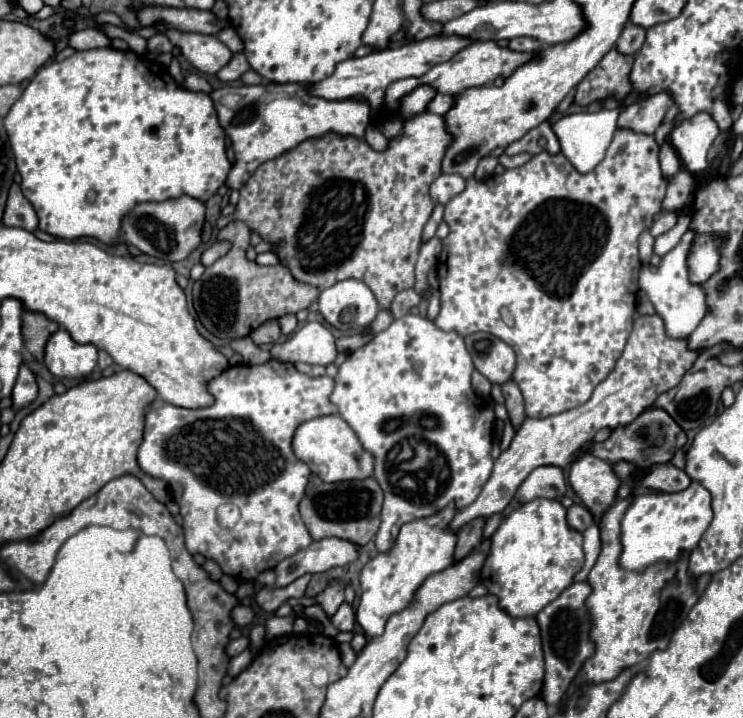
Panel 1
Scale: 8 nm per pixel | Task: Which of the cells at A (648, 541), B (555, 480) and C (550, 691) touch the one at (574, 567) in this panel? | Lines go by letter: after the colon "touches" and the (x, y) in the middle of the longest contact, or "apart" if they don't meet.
A: apart
B: touches (528, 502)
C: touches (554, 599)

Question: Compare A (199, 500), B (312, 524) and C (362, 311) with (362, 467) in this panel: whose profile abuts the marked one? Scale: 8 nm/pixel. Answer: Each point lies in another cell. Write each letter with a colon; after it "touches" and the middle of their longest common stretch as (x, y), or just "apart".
A: touches (294, 435)
B: touches (339, 481)
C: apart

